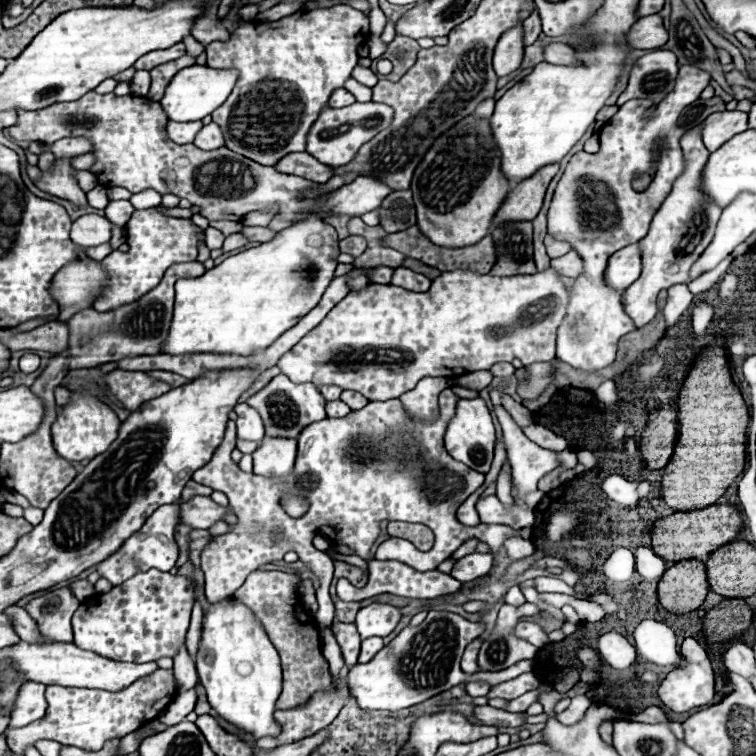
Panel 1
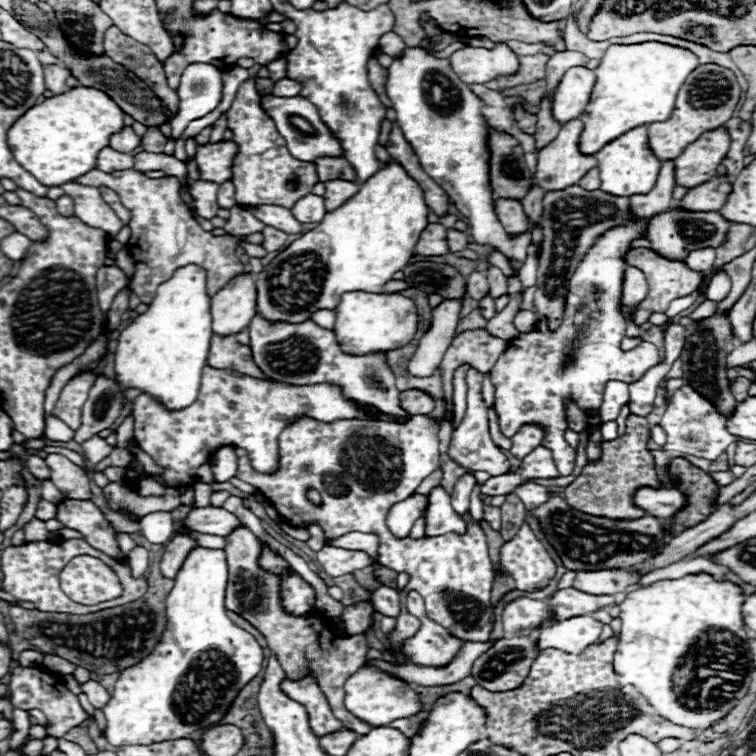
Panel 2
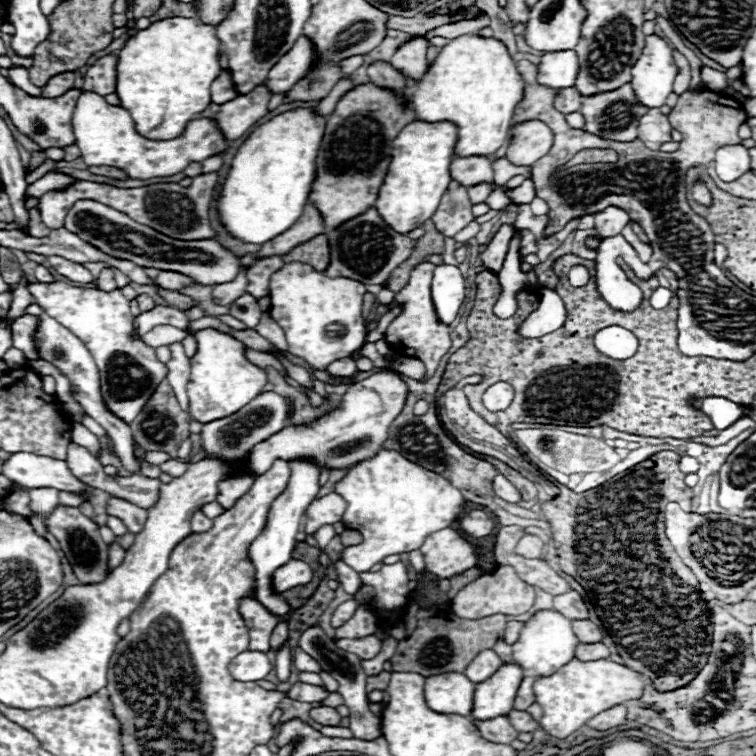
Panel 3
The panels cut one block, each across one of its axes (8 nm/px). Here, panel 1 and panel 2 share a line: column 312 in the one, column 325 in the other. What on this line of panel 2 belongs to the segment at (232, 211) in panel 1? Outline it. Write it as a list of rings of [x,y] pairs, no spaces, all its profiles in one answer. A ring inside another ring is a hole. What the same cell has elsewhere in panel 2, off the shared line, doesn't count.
[[[328,180],[326,182],[326,194],[324,194],[324,204],[326,212],[334,212],[340,208],[348,198],[352,198],[358,192],[356,182],[346,182],[346,180]]]

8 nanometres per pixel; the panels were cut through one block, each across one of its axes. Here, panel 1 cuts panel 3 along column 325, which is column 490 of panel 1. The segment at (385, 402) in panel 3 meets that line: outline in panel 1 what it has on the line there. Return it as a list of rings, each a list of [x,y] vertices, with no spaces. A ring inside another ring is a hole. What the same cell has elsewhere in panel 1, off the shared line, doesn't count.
[[[460,398],[458,406],[456,406],[456,416],[452,418],[452,422],[448,424],[446,430],[446,450],[452,458],[460,460],[462,464],[470,466],[476,472],[486,474],[490,470],[492,464],[492,456],[494,456],[494,444],[496,444],[496,432],[494,432],[494,424],[492,424],[492,416],[484,404],[482,398]]]

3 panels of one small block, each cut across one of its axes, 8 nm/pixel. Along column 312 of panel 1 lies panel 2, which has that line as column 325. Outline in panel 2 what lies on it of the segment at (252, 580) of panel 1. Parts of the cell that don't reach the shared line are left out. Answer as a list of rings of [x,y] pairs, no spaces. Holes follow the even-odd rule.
[[[240,526],[226,536],[224,552],[228,558],[226,608],[244,616],[254,628],[258,628],[264,634],[270,650],[278,656],[288,678],[298,680],[308,672],[316,676],[320,690],[328,696],[330,708],[334,716],[344,724],[344,728],[354,730],[360,736],[368,734],[372,728],[368,728],[368,724],[362,724],[362,720],[356,720],[356,716],[352,716],[344,708],[344,684],[358,668],[364,666],[366,660],[368,644],[364,634],[350,636],[348,640],[338,638],[334,632],[334,622],[330,618],[324,618],[320,612],[312,612],[302,618],[288,616],[278,602],[280,594],[278,578],[260,570],[260,566],[256,564],[256,558],[260,556],[260,544],[258,538],[246,526]]]

